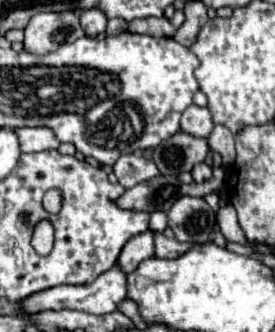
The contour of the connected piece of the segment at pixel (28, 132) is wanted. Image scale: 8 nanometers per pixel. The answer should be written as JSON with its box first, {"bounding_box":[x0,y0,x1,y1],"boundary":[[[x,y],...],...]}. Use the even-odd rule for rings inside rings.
{"bounding_box":[16,127,60,153],"boundary":[[[22,127],[22,129],[16,129],[16,135],[20,139],[20,153],[56,149],[60,145],[54,133],[46,127]]]}

